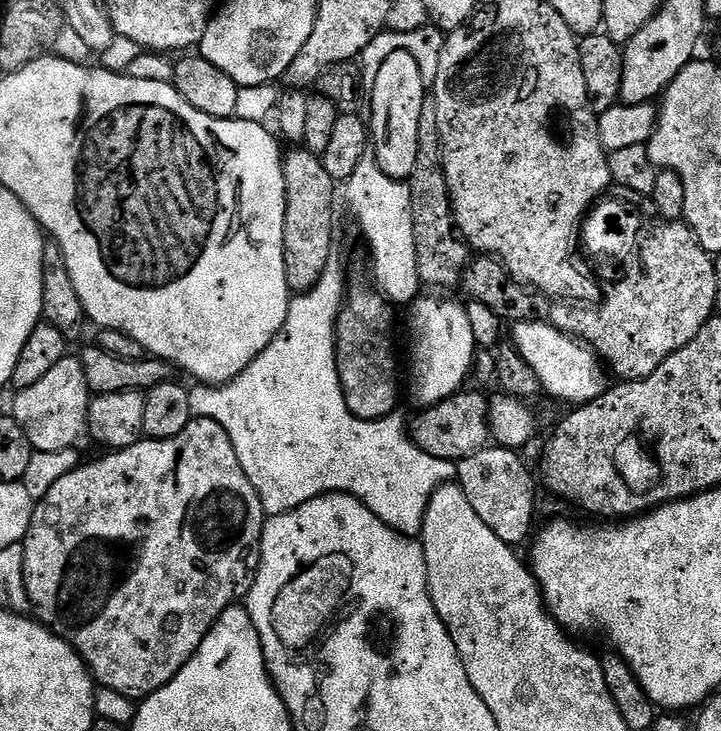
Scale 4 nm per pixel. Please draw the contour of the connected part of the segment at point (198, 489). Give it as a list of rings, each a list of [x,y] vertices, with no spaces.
[[[194,418],[188,423],[186,430],[182,430],[182,434],[178,434],[169,440],[149,440],[145,438],[129,448],[109,451],[107,454],[104,454],[101,460],[96,460],[93,464],[87,464],[87,462],[81,463],[80,466],[73,469],[72,472],[66,473],[64,477],[56,481],[54,486],[50,487],[49,493],[39,500],[32,509],[28,533],[25,534],[22,541],[22,547],[24,549],[24,581],[26,582],[28,602],[31,611],[34,613],[35,619],[39,620],[44,627],[49,628],[55,636],[63,638],[64,641],[84,659],[85,664],[88,665],[89,672],[92,673],[93,681],[95,681],[99,687],[118,690],[118,694],[122,694],[123,696],[143,698],[147,696],[148,693],[156,692],[162,686],[169,684],[172,679],[180,673],[182,666],[186,666],[188,659],[200,649],[202,642],[206,638],[206,634],[216,625],[218,617],[228,608],[233,607],[237,602],[243,601],[245,597],[247,597],[248,591],[251,590],[256,581],[256,571],[260,568],[260,539],[264,533],[265,519],[266,513],[260,501],[260,495],[254,490],[250,478],[246,478],[246,474],[238,462],[238,454],[234,454],[234,446],[230,442],[226,430],[222,430],[222,426],[218,422],[205,420],[203,418]]]

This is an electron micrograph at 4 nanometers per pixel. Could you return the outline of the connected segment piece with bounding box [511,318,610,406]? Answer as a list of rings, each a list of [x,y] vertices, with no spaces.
[[[535,318],[513,323],[511,328],[511,343],[522,354],[530,370],[538,374],[541,389],[554,399],[565,400],[568,406],[579,406],[598,398],[609,387],[605,365],[587,344],[567,336],[553,324]]]

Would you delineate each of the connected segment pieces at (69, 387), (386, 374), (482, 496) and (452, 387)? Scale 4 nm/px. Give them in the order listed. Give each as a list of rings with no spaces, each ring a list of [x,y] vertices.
[[[65,354],[46,375],[34,382],[34,386],[19,389],[10,415],[26,430],[35,451],[62,451],[73,447],[76,439],[86,432],[90,393],[82,362],[75,355]]]
[[[356,284],[353,288],[351,285],[347,289],[340,319],[336,321],[336,365],[348,409],[363,420],[381,420],[397,411],[396,403],[400,400],[400,364],[396,361],[396,336],[392,333],[397,309],[383,292],[368,284]]]
[[[489,446],[458,464],[459,486],[466,498],[470,498],[470,506],[474,506],[478,518],[482,518],[502,542],[513,546],[520,546],[528,535],[533,535],[532,523],[536,520],[536,484],[520,455],[511,448]]]
[[[421,295],[412,301],[408,316],[408,352],[412,355],[412,392],[420,406],[431,406],[448,400],[465,387],[464,379],[472,368],[472,359],[478,355],[474,342],[474,330],[470,330],[468,309],[463,303],[455,304],[452,300],[439,300],[439,295]]]

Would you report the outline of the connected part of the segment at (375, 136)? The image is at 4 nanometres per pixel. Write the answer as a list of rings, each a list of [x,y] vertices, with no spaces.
[[[392,52],[380,64],[376,77],[370,80],[370,104],[372,100],[372,120],[370,119],[370,148],[378,166],[390,178],[407,181],[414,174],[414,162],[418,162],[418,122],[422,118],[422,102],[426,98],[424,72],[412,52]]]

